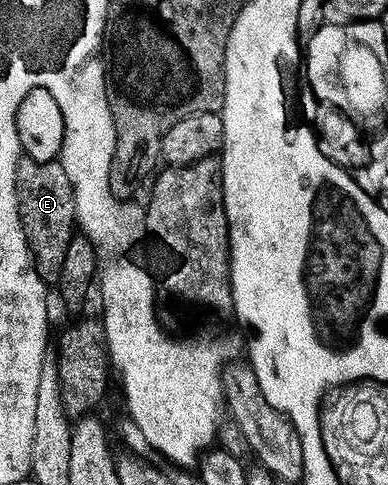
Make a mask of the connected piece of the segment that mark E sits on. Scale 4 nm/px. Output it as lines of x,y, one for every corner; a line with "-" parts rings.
23,155
16,166
16,198
18,199
18,213
24,230
24,238
28,242
28,250
34,256
34,265
47,285
58,283
58,275
64,262
64,254
68,254
68,242
76,235
76,202
74,201
74,180
66,173
66,168
58,160
40,162
33,155

